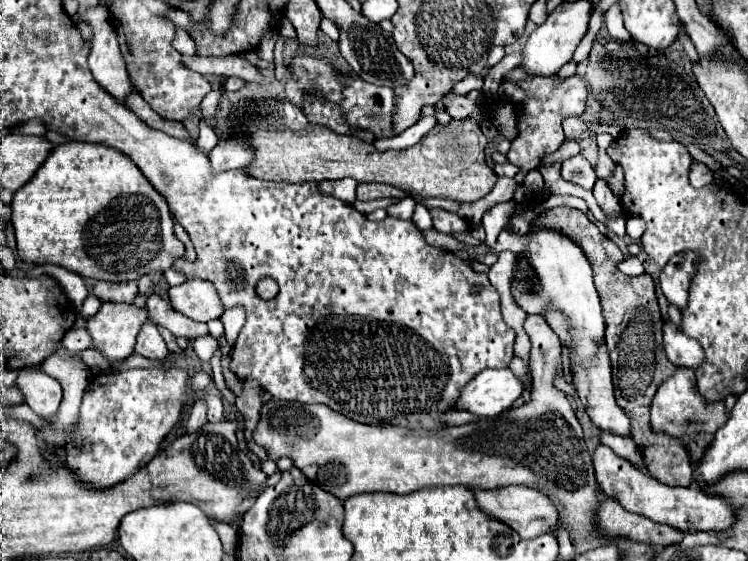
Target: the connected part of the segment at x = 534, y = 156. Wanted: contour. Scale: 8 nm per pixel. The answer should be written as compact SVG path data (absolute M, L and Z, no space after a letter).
M519 69L509 71L505 75L505 79L517 81L519 87L523 87L527 91L527 99L523 103L515 105L519 135L511 143L511 149L507 153L509 163L521 165L521 173L515 179L519 181L519 185L523 185L523 177L527 175L527 171L539 167L539 157L543 153L551 153L561 147L561 143L565 139L563 129L561 129L561 121L565 117L578 117L584 112L587 85L581 77L569 77L563 83L555 83L553 77L529 77Z

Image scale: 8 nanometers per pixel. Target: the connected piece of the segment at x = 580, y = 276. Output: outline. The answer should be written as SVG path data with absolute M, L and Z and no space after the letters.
M503 229L497 237L497 243L491 247L491 251L499 253L503 249L513 251L515 255L527 253L531 259L531 265L537 273L539 279L539 291L537 293L519 293L513 291L513 299L523 307L527 313L541 311L545 313L547 309L555 309L563 313L569 319L569 337L571 337L571 367L585 369L589 367L589 361L595 359L601 343L603 343L603 333L605 333L605 321L603 321L603 309L599 303L599 295L593 285L593 273L587 257L583 251L565 235L557 231L537 231L533 235L517 235L509 229Z

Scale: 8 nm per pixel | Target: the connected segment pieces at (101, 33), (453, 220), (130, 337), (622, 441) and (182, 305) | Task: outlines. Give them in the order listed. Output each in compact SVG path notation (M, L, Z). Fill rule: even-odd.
M95 5L87 7L81 17L89 27L93 27L93 39L89 41L89 69L95 81L115 99L125 101L133 91L133 85L125 69L125 59L121 55L109 11L103 5Z
M429 209L431 219L433 219L433 227L441 233L453 233L453 231L467 231L469 225L465 219L445 211L445 209Z
M103 303L99 313L87 319L87 333L111 367L129 359L135 351L135 337L147 321L145 307L125 303Z
M605 431L599 433L599 437L601 437L601 443L611 447L619 457L629 459L633 465L641 465L641 459L643 459L641 451L637 449L637 445L631 439L621 437L621 435L611 435L611 433L605 433Z
M197 277L171 287L169 301L171 301L173 309L177 309L185 317L199 321L199 323L217 319L225 311L217 297L215 287L209 281L197 279Z

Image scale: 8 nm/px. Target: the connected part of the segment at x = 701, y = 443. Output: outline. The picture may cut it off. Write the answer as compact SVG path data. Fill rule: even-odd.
M679 367L655 393L655 399L651 403L651 427L655 431L665 431L671 437L679 437L687 443L691 451L691 459L697 461L705 445L713 439L713 433L727 421L727 411L723 401L716 402L715 405L707 405L705 399L697 391L697 379L693 369Z

